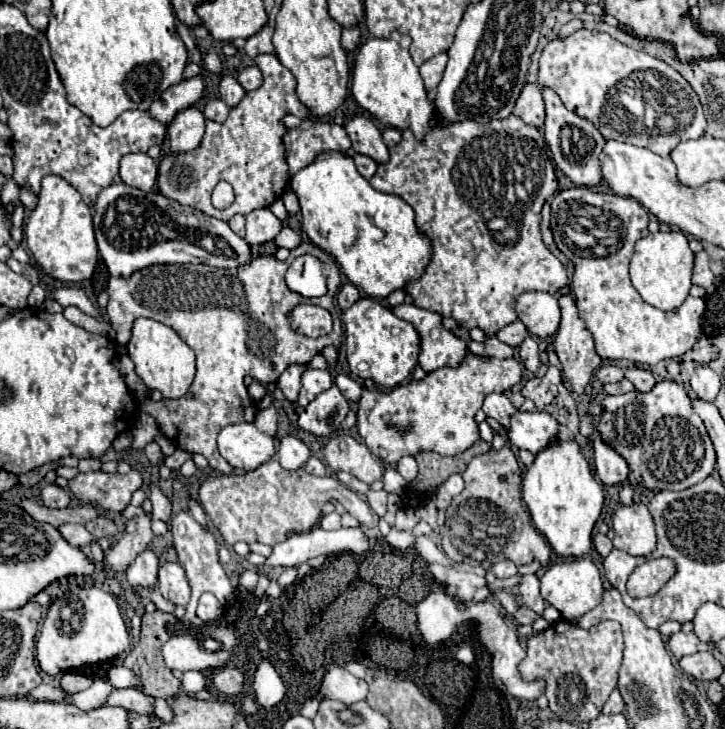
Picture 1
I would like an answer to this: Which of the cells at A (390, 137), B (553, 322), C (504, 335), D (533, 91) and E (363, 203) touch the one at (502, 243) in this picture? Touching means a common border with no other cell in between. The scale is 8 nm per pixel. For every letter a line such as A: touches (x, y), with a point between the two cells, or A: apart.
A: touches (399, 141)
B: touches (524, 293)
C: touches (505, 326)
D: touches (525, 121)
E: touches (415, 223)

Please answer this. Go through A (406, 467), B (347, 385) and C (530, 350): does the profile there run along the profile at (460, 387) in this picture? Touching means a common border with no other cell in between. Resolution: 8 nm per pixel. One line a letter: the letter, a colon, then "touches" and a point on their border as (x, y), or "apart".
A: touches (402, 457)
B: touches (360, 395)
C: touches (519, 360)

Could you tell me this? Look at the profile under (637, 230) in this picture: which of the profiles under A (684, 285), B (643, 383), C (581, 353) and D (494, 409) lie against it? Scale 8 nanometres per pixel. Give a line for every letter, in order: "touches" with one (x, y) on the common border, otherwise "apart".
A: touches (637, 290)
B: touches (635, 365)
C: touches (584, 322)
D: apart

